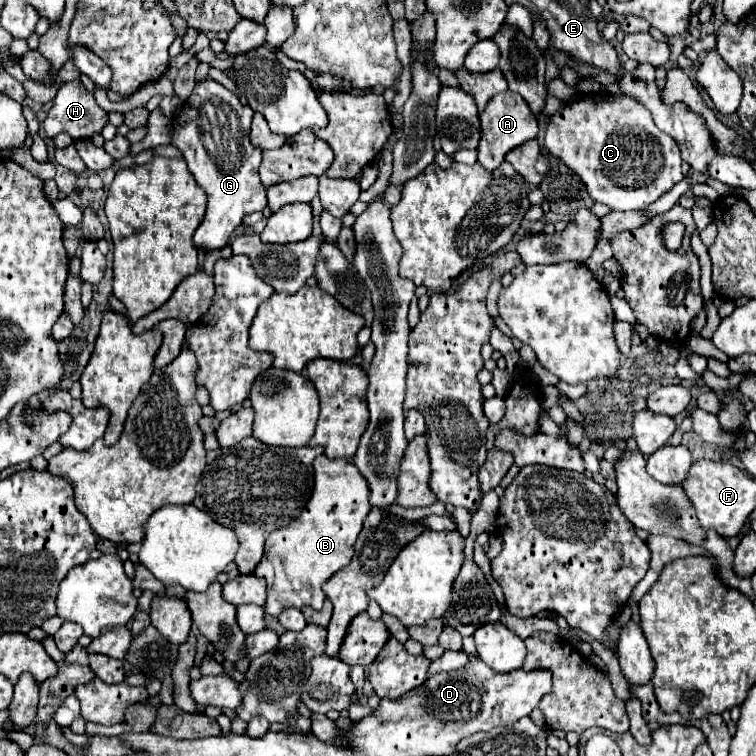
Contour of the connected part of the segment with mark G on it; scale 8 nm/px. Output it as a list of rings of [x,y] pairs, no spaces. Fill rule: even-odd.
[[[204,78],[196,82],[190,98],[186,100],[186,106],[182,106],[176,122],[172,124],[172,144],[182,152],[196,182],[208,194],[206,216],[194,234],[196,248],[204,248],[204,252],[226,248],[230,236],[242,224],[242,218],[250,212],[266,208],[266,188],[258,176],[262,152],[258,148],[252,148],[248,138],[252,114],[252,108],[244,106],[234,92],[226,90],[212,78]],[[206,102],[214,104],[216,116],[212,120],[216,122],[208,122],[210,118],[204,108]],[[204,136],[214,138],[216,148],[230,148],[234,144],[234,152],[208,152],[204,146]]]

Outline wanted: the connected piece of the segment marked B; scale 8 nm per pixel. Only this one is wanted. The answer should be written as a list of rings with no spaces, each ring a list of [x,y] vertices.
[[[318,456],[314,460],[314,490],[300,512],[300,524],[288,524],[268,536],[268,544],[254,576],[268,584],[266,614],[278,616],[286,608],[322,608],[326,598],[322,584],[350,564],[354,542],[370,514],[370,488],[360,470],[350,460]]]

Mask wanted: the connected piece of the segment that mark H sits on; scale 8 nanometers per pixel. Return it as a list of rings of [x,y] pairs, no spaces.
[[[70,80],[70,82],[64,82],[52,102],[52,108],[48,110],[46,114],[46,120],[44,120],[44,130],[50,138],[54,138],[56,134],[60,132],[66,132],[70,134],[74,140],[88,140],[90,136],[94,134],[100,134],[102,132],[102,126],[108,122],[108,116],[106,112],[96,104],[94,100],[94,94],[90,90],[84,88],[84,84],[80,80]]]

